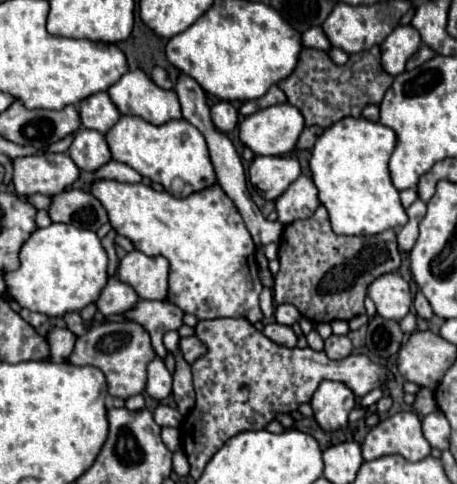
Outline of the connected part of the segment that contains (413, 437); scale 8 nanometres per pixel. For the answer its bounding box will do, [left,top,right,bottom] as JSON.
[361,411,431,461]

